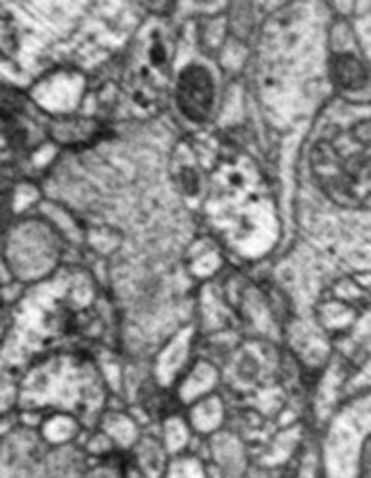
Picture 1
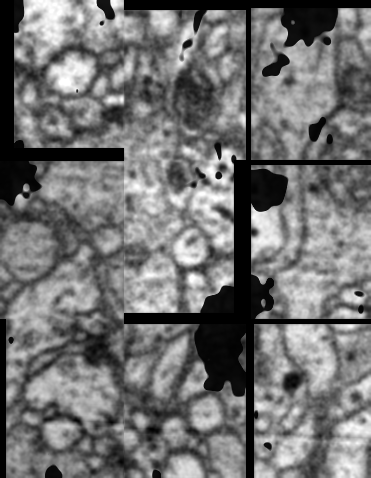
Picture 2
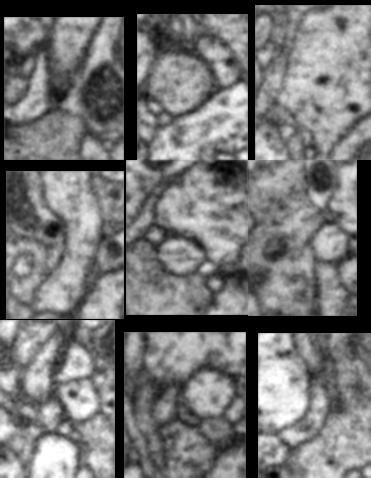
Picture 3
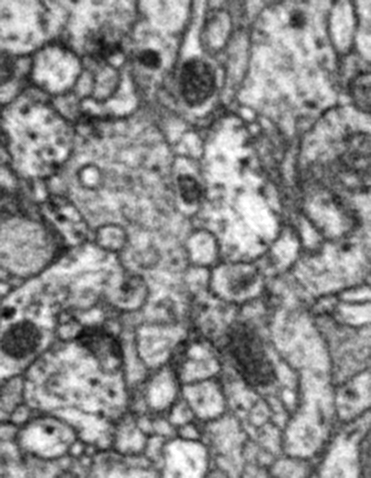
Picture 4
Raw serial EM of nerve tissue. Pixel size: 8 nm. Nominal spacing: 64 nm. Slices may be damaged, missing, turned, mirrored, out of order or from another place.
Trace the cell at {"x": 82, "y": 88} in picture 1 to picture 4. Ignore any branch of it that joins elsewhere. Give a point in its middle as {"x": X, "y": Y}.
{"x": 56, "y": 71}

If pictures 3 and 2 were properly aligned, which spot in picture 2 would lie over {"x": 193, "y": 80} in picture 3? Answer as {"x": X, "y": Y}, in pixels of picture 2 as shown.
{"x": 39, "y": 244}

